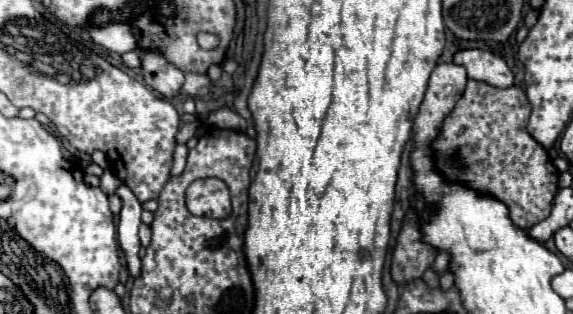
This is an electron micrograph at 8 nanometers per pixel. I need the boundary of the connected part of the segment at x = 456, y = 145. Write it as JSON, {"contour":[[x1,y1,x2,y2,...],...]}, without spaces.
{"contour":[[469,81,431,143,435,171,447,183,461,183,505,203,513,225,527,229,549,217,557,193,557,169,543,145,527,133,531,103,519,85,499,89]]}

